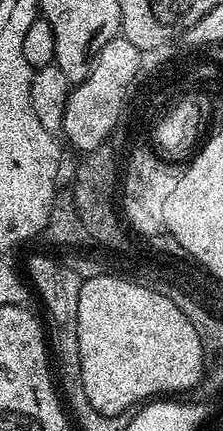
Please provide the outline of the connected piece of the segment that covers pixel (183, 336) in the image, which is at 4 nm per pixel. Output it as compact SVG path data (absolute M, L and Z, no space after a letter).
M115 273L84 278L77 301L77 345L83 354L83 379L87 379L85 392L87 395L91 395L91 403L95 403L95 407L99 407L99 411L123 411L123 407L127 407L127 403L135 403L135 399L143 399L143 395L151 395L151 391L175 391L175 387L191 387L191 383L195 383L199 379L199 372L205 368L204 342L198 336L197 330L190 324L189 317L185 317L181 309L168 297L161 297L153 289Z

